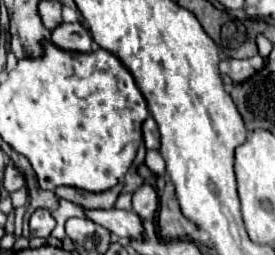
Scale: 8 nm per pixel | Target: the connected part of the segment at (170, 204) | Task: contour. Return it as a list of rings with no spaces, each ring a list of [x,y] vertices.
[[[166,182],[166,188],[160,196],[158,228],[160,228],[160,236],[164,238],[184,238],[196,230],[196,226],[182,216],[178,200],[174,196],[174,186],[170,182]]]

